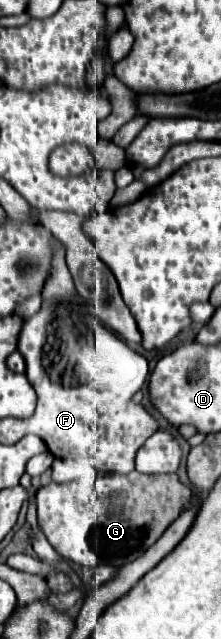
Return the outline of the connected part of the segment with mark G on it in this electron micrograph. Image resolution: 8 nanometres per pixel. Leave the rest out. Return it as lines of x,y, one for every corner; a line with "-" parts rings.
133,470
133,472
129,472
129,474
115,474
115,472
111,472
111,474
99,474
97,480
95,480
95,486
91,486
91,492
87,492
87,494
91,494
91,496
85,498
83,494
85,494
85,492
83,492
83,482
75,482
75,480
73,480
73,482
65,482
65,484
55,484
55,482
51,482
51,484
39,488
39,492
37,492
37,512
39,512
41,528
43,528
43,532
45,532
47,540
49,540
49,544
51,544
61,556
65,556
67,560
71,560
71,562
75,562
75,564
81,564
81,566
97,566
97,564
105,562
105,564
117,564
117,566
119,566
119,564
125,564
125,562
131,562
131,560
139,558
147,548
151,548
151,544
155,544
155,542
161,538
161,534
169,528
169,524
171,524
173,520
177,520
179,514
183,512
183,508
189,504
191,488
185,486
185,484
179,480
177,474
141,474
141,472

